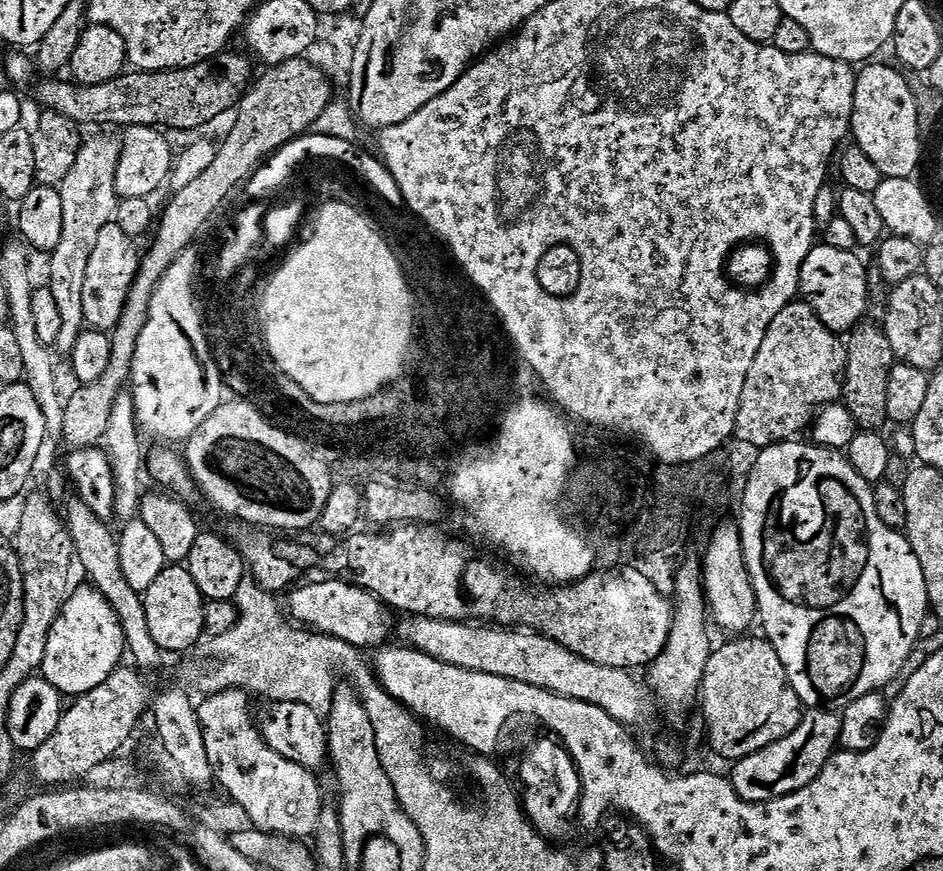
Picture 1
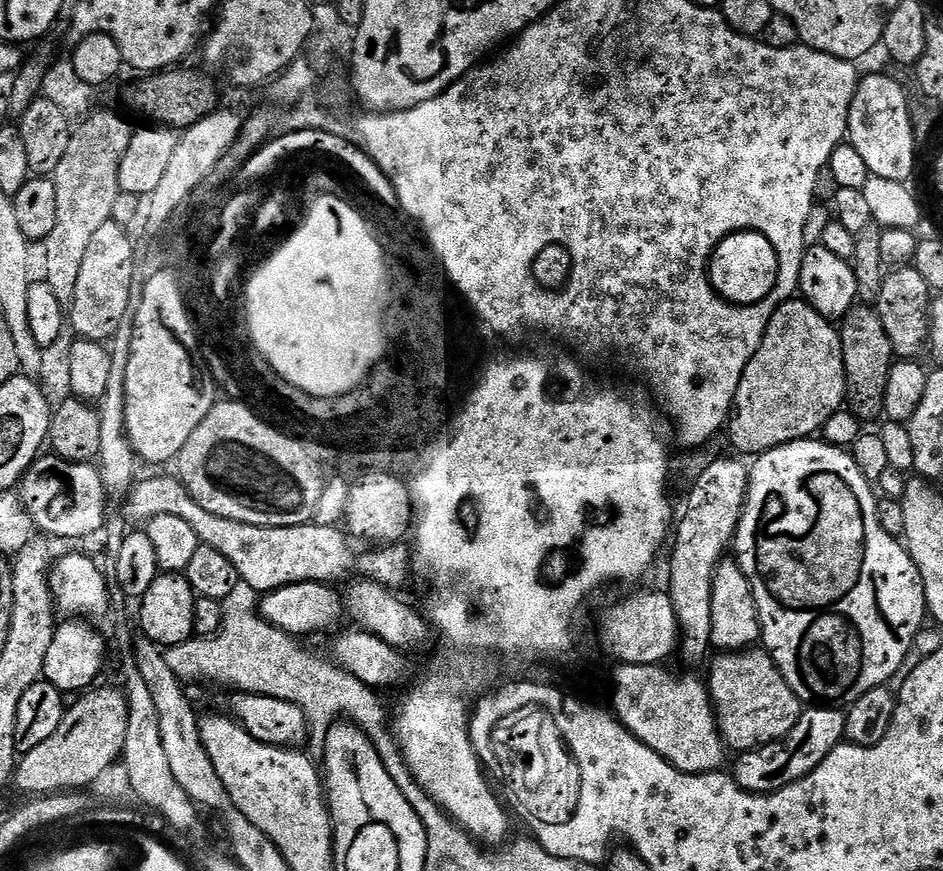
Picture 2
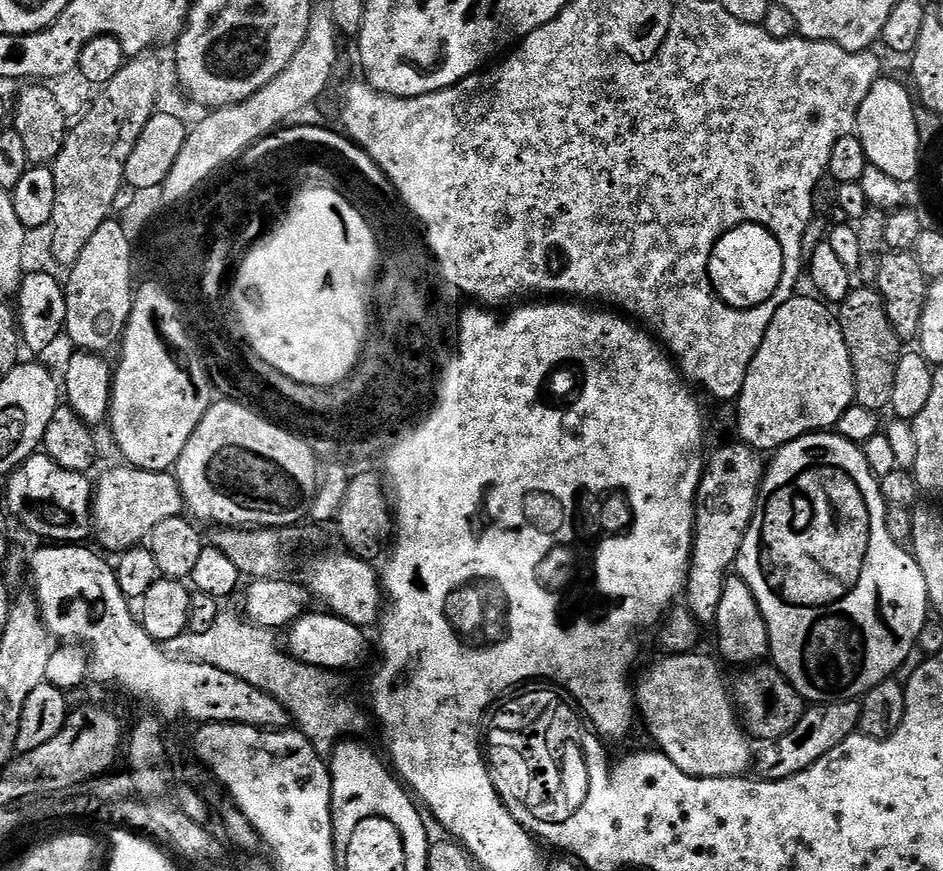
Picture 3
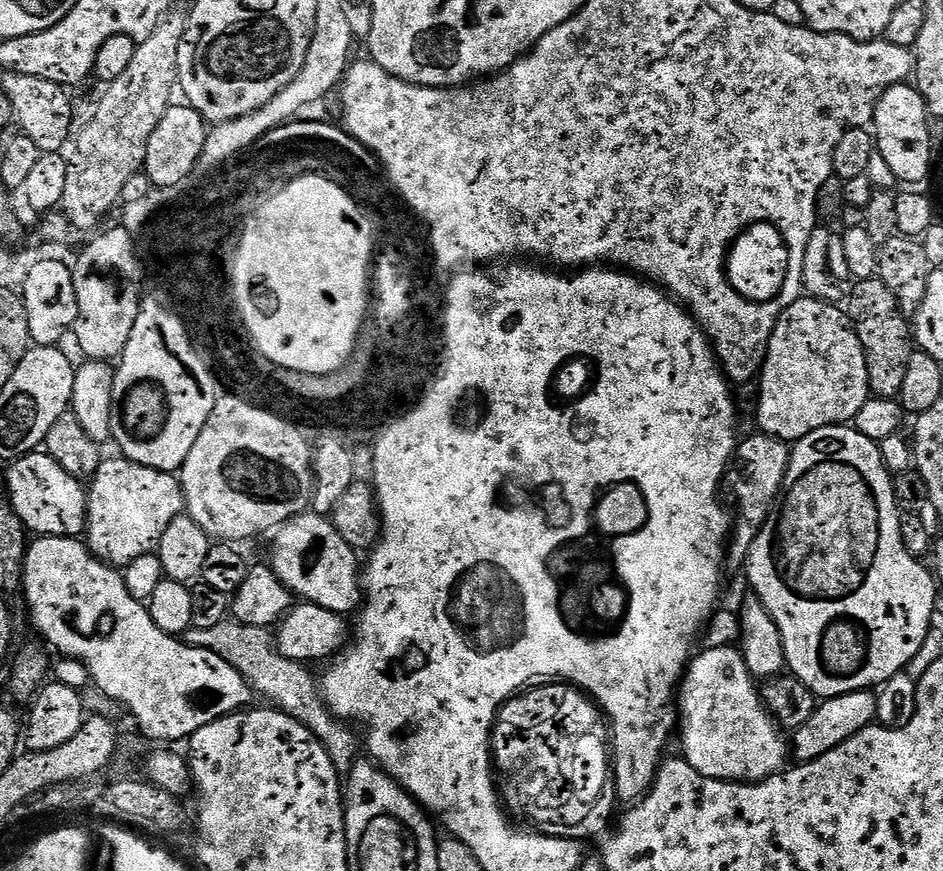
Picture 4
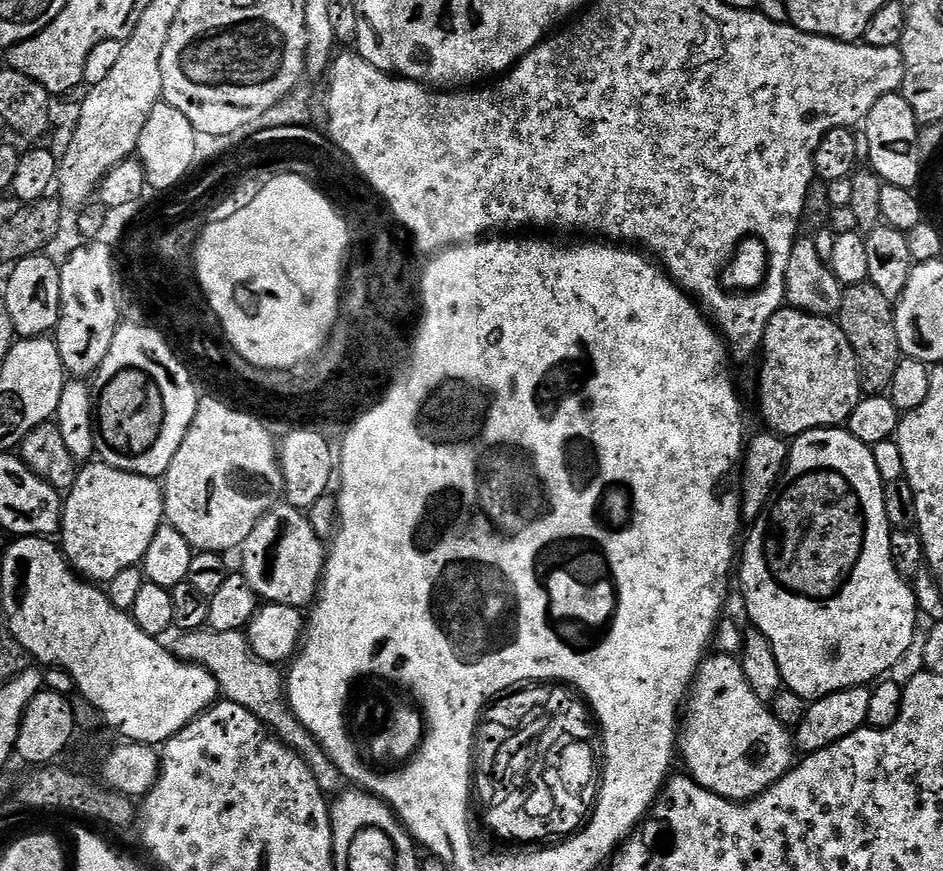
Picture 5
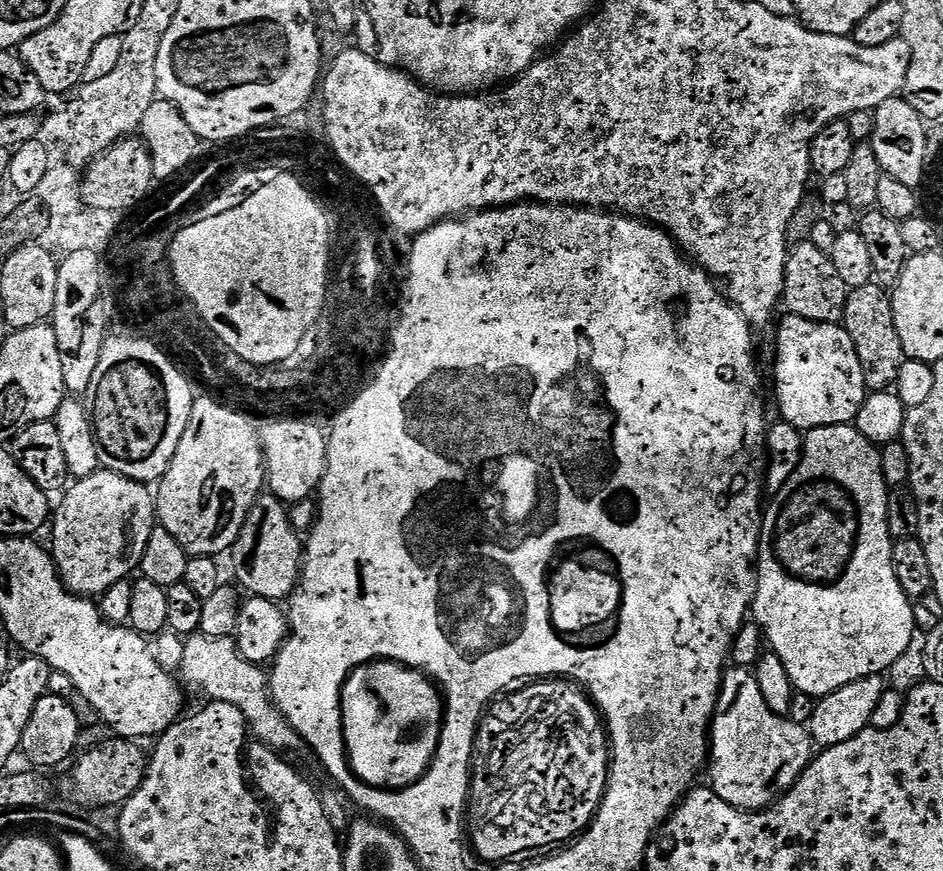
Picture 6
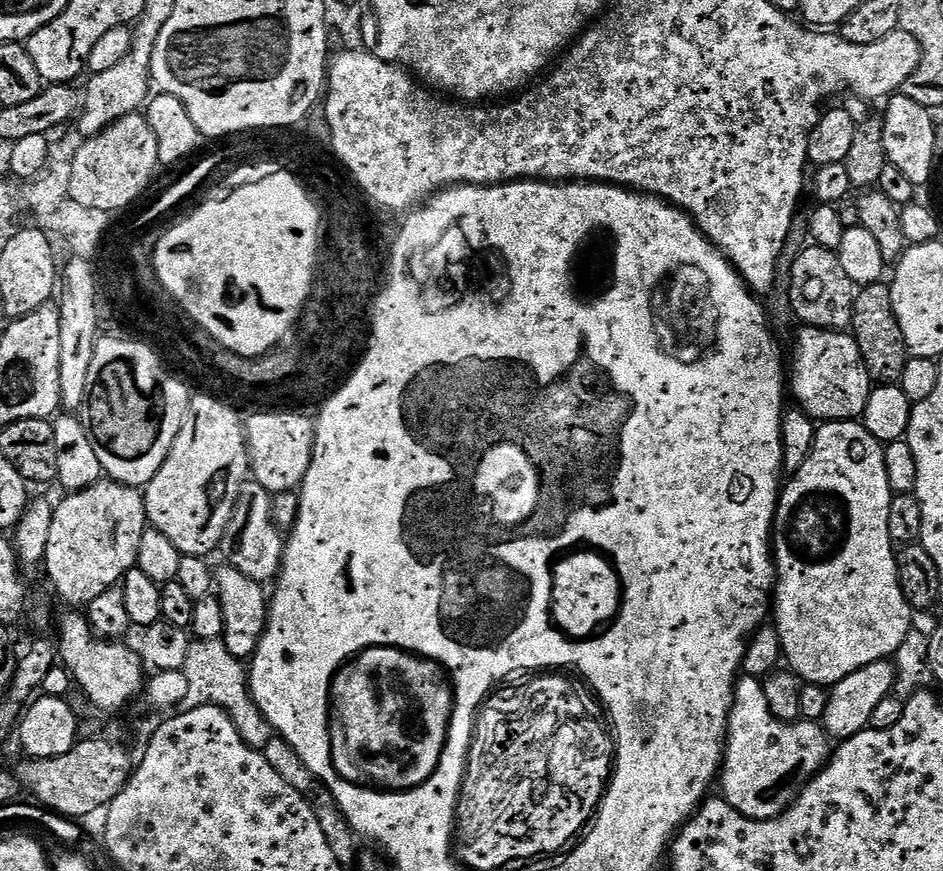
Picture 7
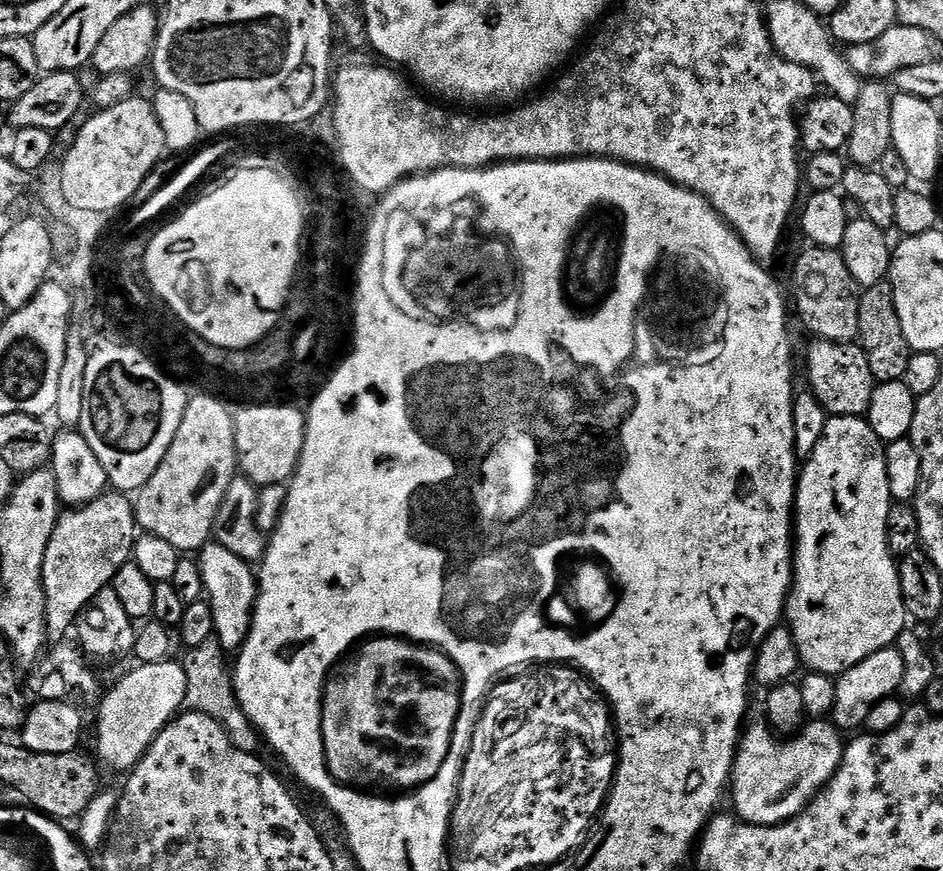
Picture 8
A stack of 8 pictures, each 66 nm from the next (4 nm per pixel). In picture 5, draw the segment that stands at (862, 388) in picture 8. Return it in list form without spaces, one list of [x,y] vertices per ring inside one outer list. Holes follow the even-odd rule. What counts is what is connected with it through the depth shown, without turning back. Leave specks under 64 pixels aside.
[[[785,306],[779,312],[775,312],[768,323],[764,325],[764,343],[762,345],[762,356],[764,352],[764,365],[760,368],[760,408],[764,411],[764,420],[769,429],[775,432],[777,436],[785,438],[795,438],[806,434],[810,430],[819,428],[835,428],[837,426],[847,425],[852,416],[852,411],[860,405],[862,399],[862,373],[860,371],[860,360],[856,357],[855,350],[852,349],[852,343],[848,340],[848,335],[840,327],[835,319],[827,316],[816,316],[814,313],[800,311],[791,306]]]

